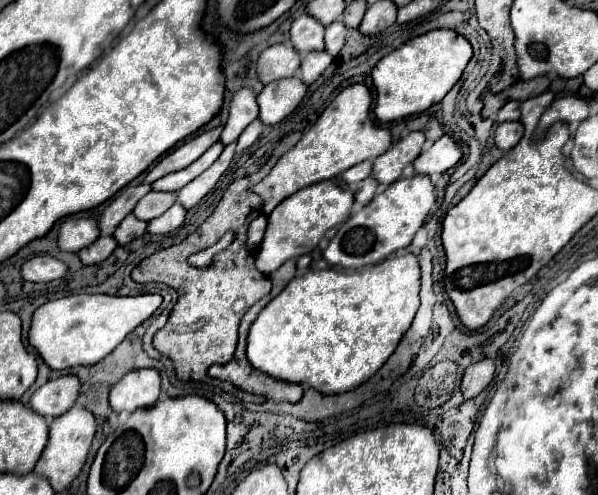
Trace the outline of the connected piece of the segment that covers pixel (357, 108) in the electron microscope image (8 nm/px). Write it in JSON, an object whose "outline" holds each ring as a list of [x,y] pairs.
{"outline":[[[352,84],[352,86],[344,88],[330,102],[330,106],[318,116],[314,126],[302,134],[298,144],[280,156],[276,166],[270,170],[270,174],[262,182],[258,182],[250,188],[262,198],[262,202],[264,202],[262,212],[266,216],[294,192],[298,192],[310,184],[336,178],[342,172],[346,172],[348,168],[352,168],[354,164],[360,164],[368,158],[376,158],[388,150],[390,132],[372,122],[370,102],[372,102],[370,90],[364,84]]]}

